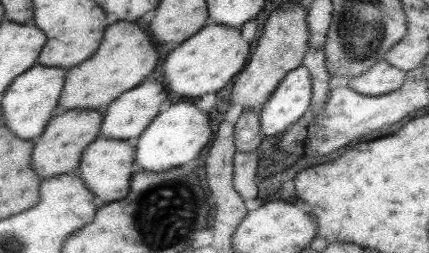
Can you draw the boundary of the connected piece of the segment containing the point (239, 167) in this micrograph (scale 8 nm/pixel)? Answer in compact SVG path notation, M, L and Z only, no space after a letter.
M256 149L235 154L233 187L244 201L257 198L257 193L259 193L257 165L259 165L259 155Z

